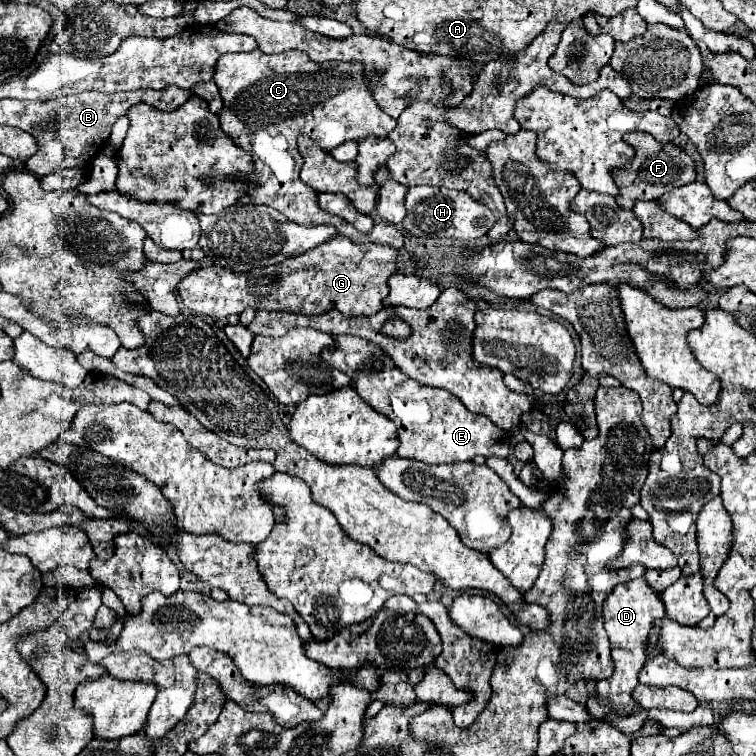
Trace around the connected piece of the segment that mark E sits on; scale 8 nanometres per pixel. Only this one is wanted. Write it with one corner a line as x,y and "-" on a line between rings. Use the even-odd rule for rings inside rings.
338,336
334,348
326,348
322,358
330,362
334,368
342,370
352,378
354,388
366,400
366,404
374,406
376,412
384,414
396,424
398,432
398,450
400,458
414,458
426,464
444,464
444,462
464,462
474,456
500,456
508,458
510,436
484,414
474,414
466,410
466,406
452,392
442,388
430,388
418,384
416,380
406,378
394,362
382,352
378,346
366,342
356,336

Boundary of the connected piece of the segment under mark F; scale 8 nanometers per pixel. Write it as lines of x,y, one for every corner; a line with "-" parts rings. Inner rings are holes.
628,132
626,134
626,144
630,144
636,150
636,156
632,160
628,160
624,166
614,168
612,176
616,186
622,190
622,194
626,194
626,190
630,190
634,186
634,198
632,200
656,200
662,194
670,192
672,188
684,186
694,182
696,178
696,170
694,170
694,162
692,158
678,146
674,146
672,142
668,144
660,144
654,140
654,136
646,134
646,132

